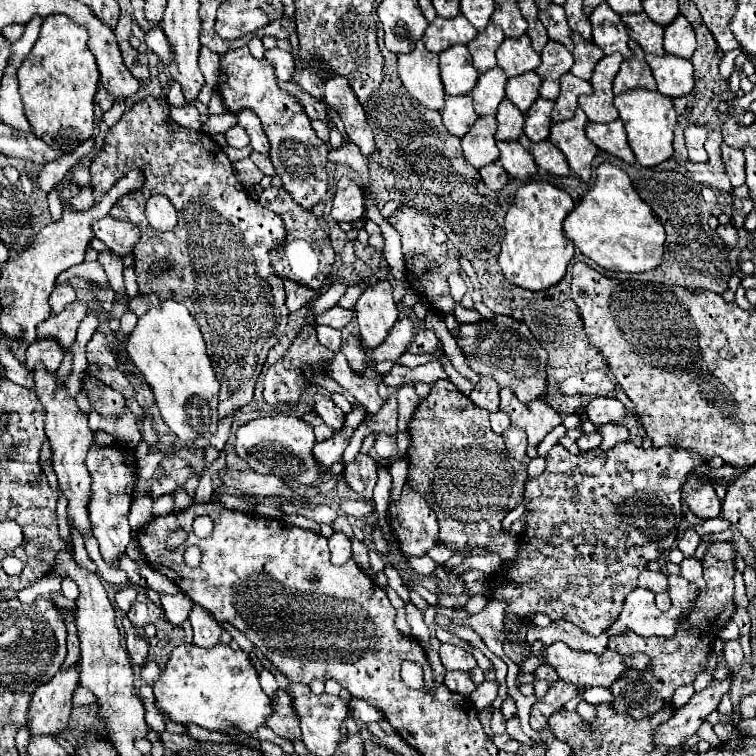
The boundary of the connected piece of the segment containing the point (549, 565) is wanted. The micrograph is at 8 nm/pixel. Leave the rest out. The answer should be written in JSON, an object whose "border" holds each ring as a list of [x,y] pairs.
{"border":[[[623,442],[623,444],[617,444],[615,448],[611,448],[609,452],[601,452],[601,448],[593,448],[589,452],[571,454],[561,444],[555,444],[549,450],[549,454],[547,454],[547,466],[545,466],[543,474],[539,474],[537,478],[529,478],[525,482],[525,490],[523,490],[523,500],[527,500],[527,504],[525,504],[527,516],[523,518],[525,532],[519,536],[519,550],[517,550],[515,560],[503,564],[501,570],[499,570],[499,576],[503,578],[503,584],[501,586],[493,586],[489,598],[505,602],[505,614],[515,614],[519,618],[525,618],[529,614],[539,614],[541,612],[541,614],[547,614],[551,620],[573,622],[575,626],[579,626],[589,636],[599,636],[601,632],[605,632],[615,622],[615,616],[619,616],[619,612],[623,610],[625,596],[639,586],[637,576],[643,572],[643,568],[647,566],[647,562],[657,560],[657,558],[661,558],[663,554],[667,554],[667,552],[671,552],[675,548],[675,540],[677,540],[677,532],[679,532],[679,490],[685,484],[687,476],[699,476],[699,482],[711,480],[711,484],[723,482],[723,484],[729,486],[741,474],[743,474],[743,468],[735,468],[735,466],[711,468],[709,462],[705,462],[699,454],[687,452],[685,448],[675,448],[675,446],[639,448],[633,442]]]}

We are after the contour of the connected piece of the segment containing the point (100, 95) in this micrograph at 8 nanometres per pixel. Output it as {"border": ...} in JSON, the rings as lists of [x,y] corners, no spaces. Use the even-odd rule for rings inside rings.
{"border":[[[99,88],[97,90],[97,96],[95,96],[95,104],[99,104],[99,108],[101,108],[101,112],[107,112],[111,106],[113,106],[113,96],[105,90],[105,88]]]}

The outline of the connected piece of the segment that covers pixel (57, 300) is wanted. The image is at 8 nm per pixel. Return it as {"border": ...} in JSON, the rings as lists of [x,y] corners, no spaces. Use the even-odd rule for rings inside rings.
{"border":[[[67,282],[67,284],[59,284],[53,294],[51,294],[51,308],[53,308],[53,314],[59,314],[67,304],[71,304],[75,300],[75,288]]]}

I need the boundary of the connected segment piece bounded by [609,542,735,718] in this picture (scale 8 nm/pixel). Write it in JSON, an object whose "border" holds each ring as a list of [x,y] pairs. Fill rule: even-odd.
{"border":[[[713,542],[711,548],[707,550],[703,562],[703,576],[705,576],[705,590],[701,590],[697,594],[695,600],[695,608],[691,610],[691,614],[687,618],[683,618],[679,622],[677,634],[673,638],[643,638],[643,636],[635,636],[633,632],[625,632],[621,636],[611,636],[609,638],[609,650],[615,650],[619,654],[635,654],[635,652],[643,652],[647,656],[653,658],[653,666],[643,672],[643,674],[629,674],[625,680],[617,680],[613,684],[613,696],[615,702],[611,704],[617,712],[629,712],[633,718],[647,718],[651,714],[655,714],[657,710],[661,710],[663,706],[671,704],[671,696],[675,692],[675,688],[685,686],[685,684],[693,684],[695,674],[705,670],[707,664],[707,654],[711,650],[711,644],[719,632],[719,628],[723,626],[723,622],[729,622],[733,612],[735,612],[735,604],[733,604],[733,574],[735,574],[735,566],[733,566],[733,558],[735,558],[735,544],[727,544],[727,542]]]}

